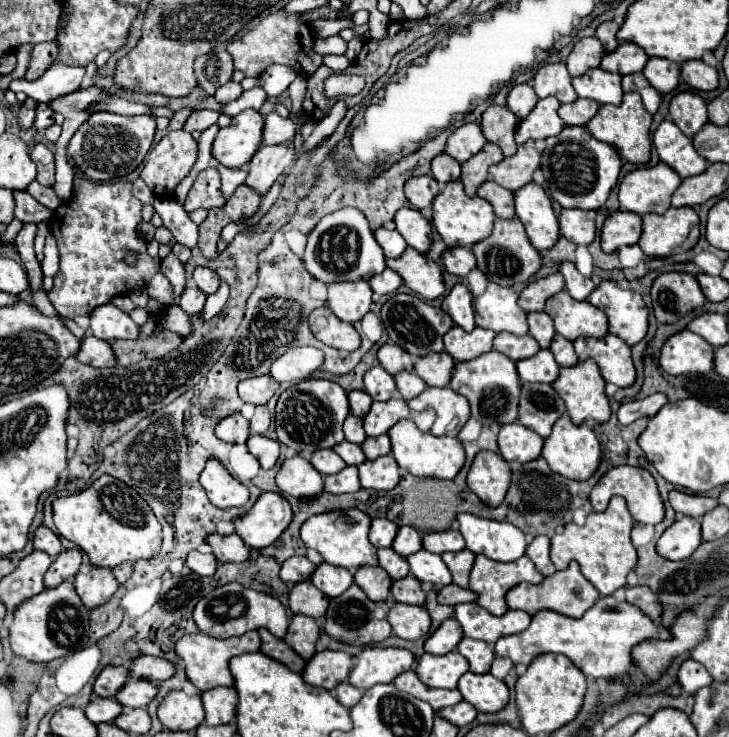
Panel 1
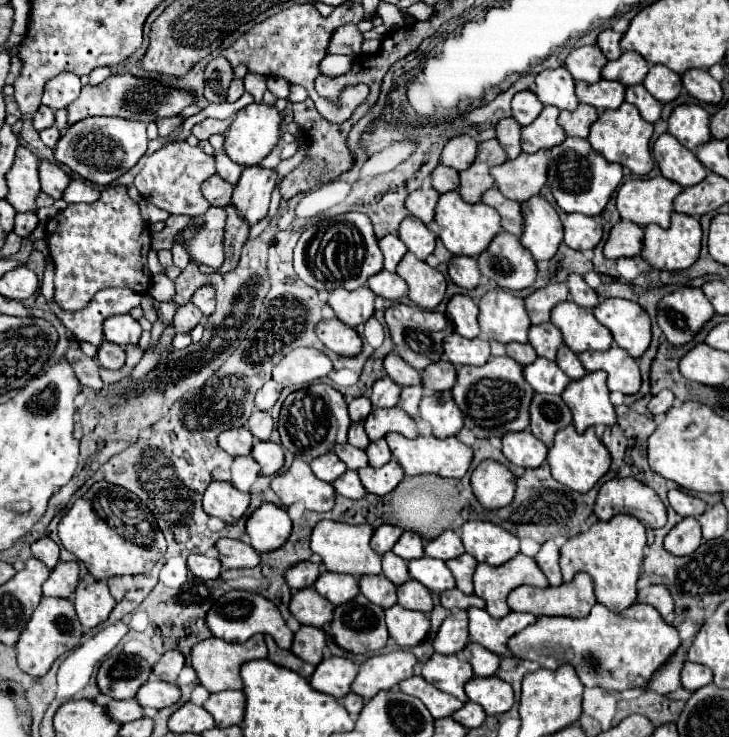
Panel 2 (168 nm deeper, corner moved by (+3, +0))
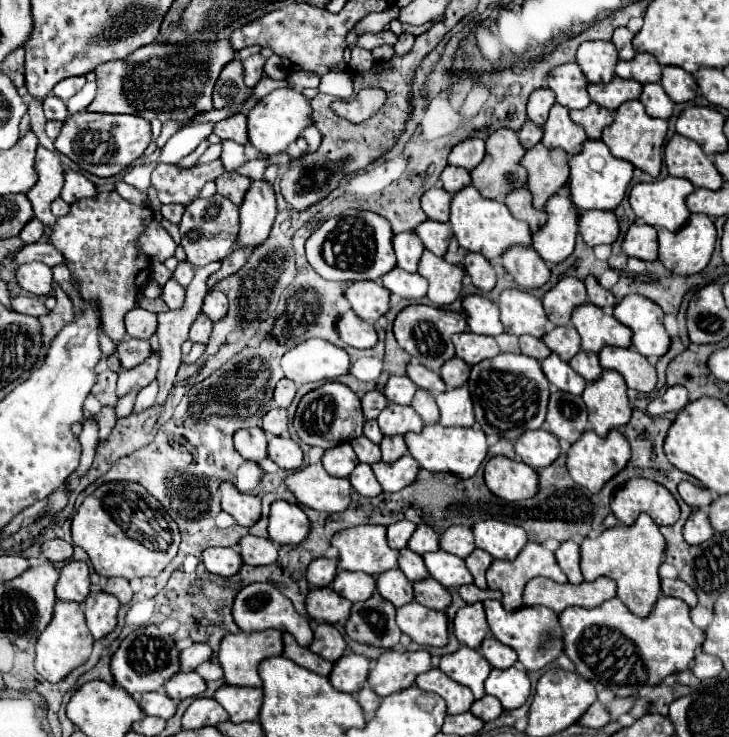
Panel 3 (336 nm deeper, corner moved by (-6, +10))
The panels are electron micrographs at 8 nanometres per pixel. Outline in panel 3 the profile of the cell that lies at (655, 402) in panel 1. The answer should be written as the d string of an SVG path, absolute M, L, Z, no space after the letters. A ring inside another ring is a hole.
M674 385L674 387L668 387L662 397L654 399L654 401L648 405L648 413L650 413L650 415L664 415L664 413L668 413L668 411L678 413L688 401L690 401L690 399L688 399L688 391L686 391L682 385Z

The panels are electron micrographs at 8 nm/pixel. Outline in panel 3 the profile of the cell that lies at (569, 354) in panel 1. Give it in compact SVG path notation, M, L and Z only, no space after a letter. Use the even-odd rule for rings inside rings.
M578 351L572 359L570 359L570 367L580 373L586 381L596 381L602 375L602 367L598 363L598 355L596 353L586 353L586 351Z

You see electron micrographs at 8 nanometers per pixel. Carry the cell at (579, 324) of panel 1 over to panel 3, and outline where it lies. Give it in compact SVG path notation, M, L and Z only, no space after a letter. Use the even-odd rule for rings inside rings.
M592 303L580 305L572 311L572 323L582 337L582 349L598 353L604 345L630 347L630 337L626 325L620 325L610 309L600 309Z

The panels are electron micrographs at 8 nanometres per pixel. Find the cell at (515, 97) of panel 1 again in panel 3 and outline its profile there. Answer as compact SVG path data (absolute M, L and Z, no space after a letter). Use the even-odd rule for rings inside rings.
M536 89L528 97L528 119L542 127L544 121L548 119L548 111L552 105L554 105L554 93L550 89Z

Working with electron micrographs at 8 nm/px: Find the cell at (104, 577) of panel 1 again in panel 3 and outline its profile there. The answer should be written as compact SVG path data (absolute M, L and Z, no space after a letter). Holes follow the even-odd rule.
M90 591L82 605L88 629L94 635L94 639L102 639L116 627L116 613L120 609L120 601L114 595L104 591Z

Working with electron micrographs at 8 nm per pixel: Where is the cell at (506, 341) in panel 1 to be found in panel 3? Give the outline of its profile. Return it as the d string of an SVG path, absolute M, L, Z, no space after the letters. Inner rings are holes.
M522 335L522 337L520 337L520 349L522 349L524 355L534 357L534 359L544 359L544 357L548 357L548 355L552 353L552 351L544 345L542 339L536 339L536 337L532 337L532 335Z

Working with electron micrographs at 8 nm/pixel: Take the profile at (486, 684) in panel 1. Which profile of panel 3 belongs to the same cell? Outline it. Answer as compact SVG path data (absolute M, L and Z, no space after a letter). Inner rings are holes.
M514 667L492 669L486 679L486 693L500 699L504 709L522 707L530 695L526 671Z

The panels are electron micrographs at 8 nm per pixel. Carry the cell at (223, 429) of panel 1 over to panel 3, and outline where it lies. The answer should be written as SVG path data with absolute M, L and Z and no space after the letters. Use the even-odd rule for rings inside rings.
M260 427L240 429L234 433L234 447L248 461L258 461L266 457L266 435Z

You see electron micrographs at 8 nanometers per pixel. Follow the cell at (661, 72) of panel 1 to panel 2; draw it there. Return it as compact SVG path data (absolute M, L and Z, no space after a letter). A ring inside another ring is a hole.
M663 65L651 67L643 85L661 103L669 103L669 101L677 99L681 93L681 87L683 87L681 77Z

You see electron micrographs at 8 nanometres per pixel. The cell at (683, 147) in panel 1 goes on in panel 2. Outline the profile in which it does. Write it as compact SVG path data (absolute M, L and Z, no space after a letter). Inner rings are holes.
M661 135L653 145L653 157L659 163L661 175L681 187L693 187L707 177L707 169L699 163L693 151L685 149L673 135Z

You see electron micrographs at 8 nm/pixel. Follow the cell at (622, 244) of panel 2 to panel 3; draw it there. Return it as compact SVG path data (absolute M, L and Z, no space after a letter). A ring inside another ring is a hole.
M640 221L632 223L628 233L622 239L622 249L628 257L638 257L642 261L654 261L658 257L656 229L652 229L652 225L644 225Z

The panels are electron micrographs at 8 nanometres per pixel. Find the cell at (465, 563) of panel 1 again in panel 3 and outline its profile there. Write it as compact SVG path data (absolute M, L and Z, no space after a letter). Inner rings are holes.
M474 549L464 561L466 561L468 571L470 571L472 577L474 577L474 585L480 587L480 589L484 589L484 587L486 587L484 573L486 573L486 569L490 567L492 557L488 557L488 553L484 553L484 551L480 551L480 549Z

